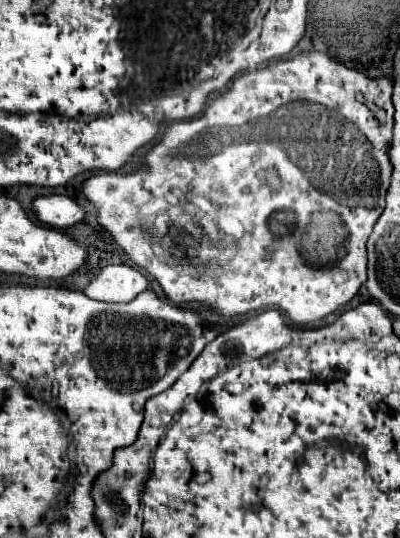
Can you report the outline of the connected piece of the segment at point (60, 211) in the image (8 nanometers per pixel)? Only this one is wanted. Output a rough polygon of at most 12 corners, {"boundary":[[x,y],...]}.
{"boundary":[[68,196],[32,200],[36,220],[68,228],[84,208]]}

